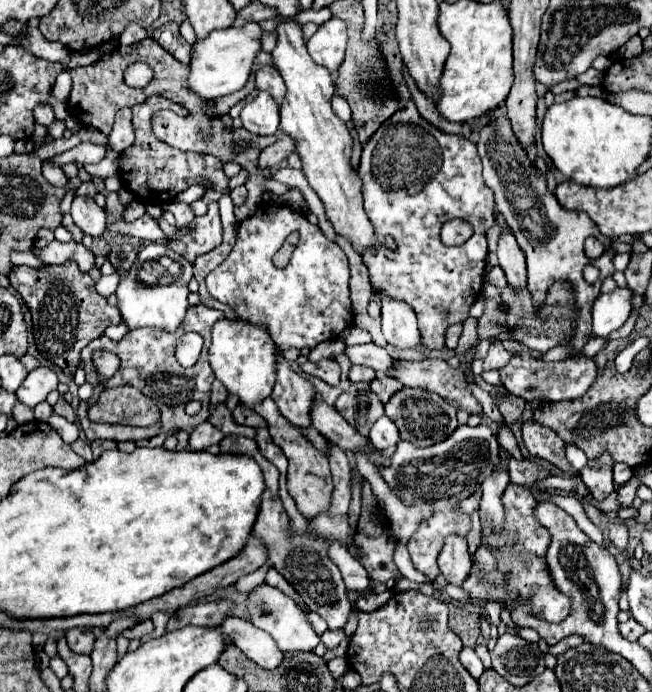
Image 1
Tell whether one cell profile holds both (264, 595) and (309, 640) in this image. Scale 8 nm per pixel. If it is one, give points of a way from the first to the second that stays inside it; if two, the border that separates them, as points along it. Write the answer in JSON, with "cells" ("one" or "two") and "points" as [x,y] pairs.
{"cells":"one","points":[[288,618]]}

